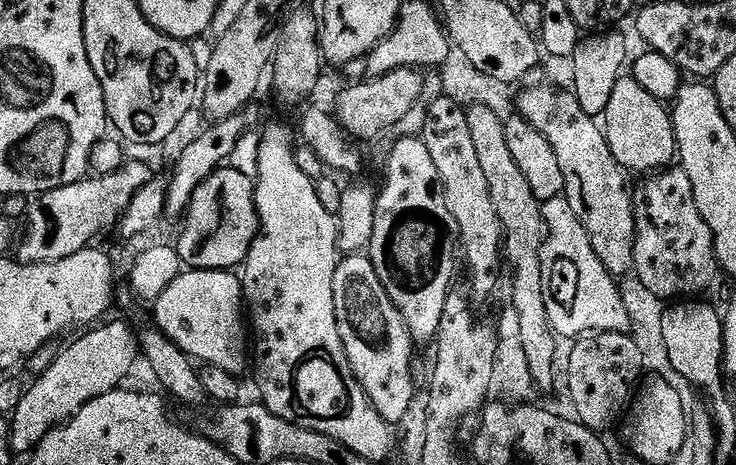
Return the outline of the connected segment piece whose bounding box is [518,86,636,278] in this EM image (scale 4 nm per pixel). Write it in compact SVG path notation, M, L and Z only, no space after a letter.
M551 86L552 88L528 88L520 96L520 108L518 108L519 115L526 118L526 122L530 122L530 126L534 126L534 130L538 130L538 134L542 134L550 142L550 146L554 146L554 154L558 154L558 162L562 166L562 178L564 179L564 199L570 202L571 208L574 209L574 214L578 214L578 222L582 222L582 226L586 230L586 234L590 238L590 242L594 246L594 254L598 254L598 258L602 262L602 266L606 268L609 275L613 278L621 278L633 271L632 259L634 258L634 242L636 241L636 210L632 207L633 193L628 192L628 184L624 181L624 176L626 177L625 169L621 168L620 163L612 156L612 151L608 145L608 140L604 136L601 125L597 123L593 117L586 114L585 110L573 96L571 91L566 90L566 92L559 92L560 88L556 86Z

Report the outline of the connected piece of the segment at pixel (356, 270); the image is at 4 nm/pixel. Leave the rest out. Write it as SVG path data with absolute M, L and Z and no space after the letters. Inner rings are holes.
M348 254L337 263L334 274L334 310L338 318L338 334L342 334L342 346L346 346L346 358L350 358L350 370L370 398L374 410L382 414L387 424L399 425L398 422L412 408L412 399L416 396L416 384L412 381L412 335L402 322L402 314L390 302L390 294L382 286L374 270L371 259L364 254Z

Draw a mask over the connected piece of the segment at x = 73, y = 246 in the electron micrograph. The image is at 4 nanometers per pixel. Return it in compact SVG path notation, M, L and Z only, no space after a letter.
M131 159L114 174L90 176L70 186L41 193L31 203L26 234L16 248L17 261L22 264L49 264L80 253L95 241L94 238L119 223L137 193L153 178L152 170L146 163Z

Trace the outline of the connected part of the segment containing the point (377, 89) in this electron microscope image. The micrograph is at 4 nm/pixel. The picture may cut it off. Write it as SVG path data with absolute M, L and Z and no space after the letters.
M399 68L385 76L364 78L361 84L350 85L337 98L334 115L353 140L376 140L383 132L395 130L402 118L421 103L425 77L423 71L415 68Z

